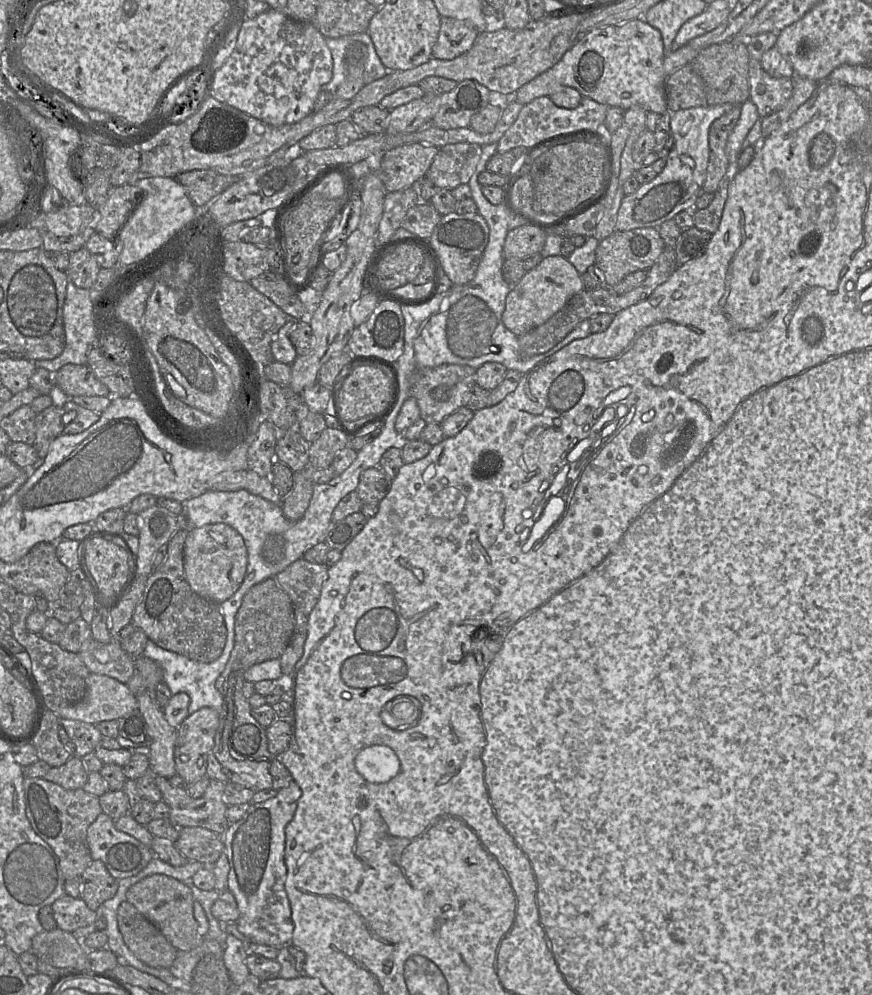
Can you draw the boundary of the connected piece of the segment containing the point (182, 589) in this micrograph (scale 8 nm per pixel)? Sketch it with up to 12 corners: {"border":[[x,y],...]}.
{"border":[[187,530],[169,540],[132,622],[161,648],[211,663],[220,605],[186,581]]}

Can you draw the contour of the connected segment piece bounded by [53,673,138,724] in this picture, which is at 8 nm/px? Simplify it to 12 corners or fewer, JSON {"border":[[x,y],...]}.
{"border":[[90,673],[84,699],[53,712],[97,724],[136,709],[125,683]]}

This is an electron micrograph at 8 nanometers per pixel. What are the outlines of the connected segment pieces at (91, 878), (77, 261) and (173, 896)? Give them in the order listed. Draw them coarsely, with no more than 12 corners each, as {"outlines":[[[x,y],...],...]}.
{"outlines":[[[100,860],[80,876],[82,899],[94,911],[114,897],[115,879]],[[83,247],[70,253],[68,281],[91,289],[100,266]],[[152,874],[126,901],[177,950],[202,944],[193,893],[183,882]]]}

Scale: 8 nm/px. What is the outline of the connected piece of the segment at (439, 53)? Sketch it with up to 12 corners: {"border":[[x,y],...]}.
{"border":[[442,17],[432,58],[452,60],[473,46],[479,32]]}

